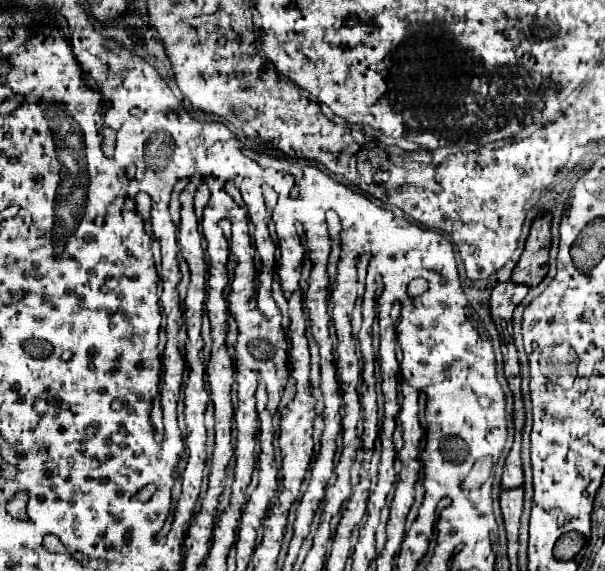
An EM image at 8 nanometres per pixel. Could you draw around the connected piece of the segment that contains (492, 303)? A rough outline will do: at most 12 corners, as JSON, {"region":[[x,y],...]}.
{"region":[[501,283],[493,289],[489,309],[493,323],[509,321],[529,287]]}

